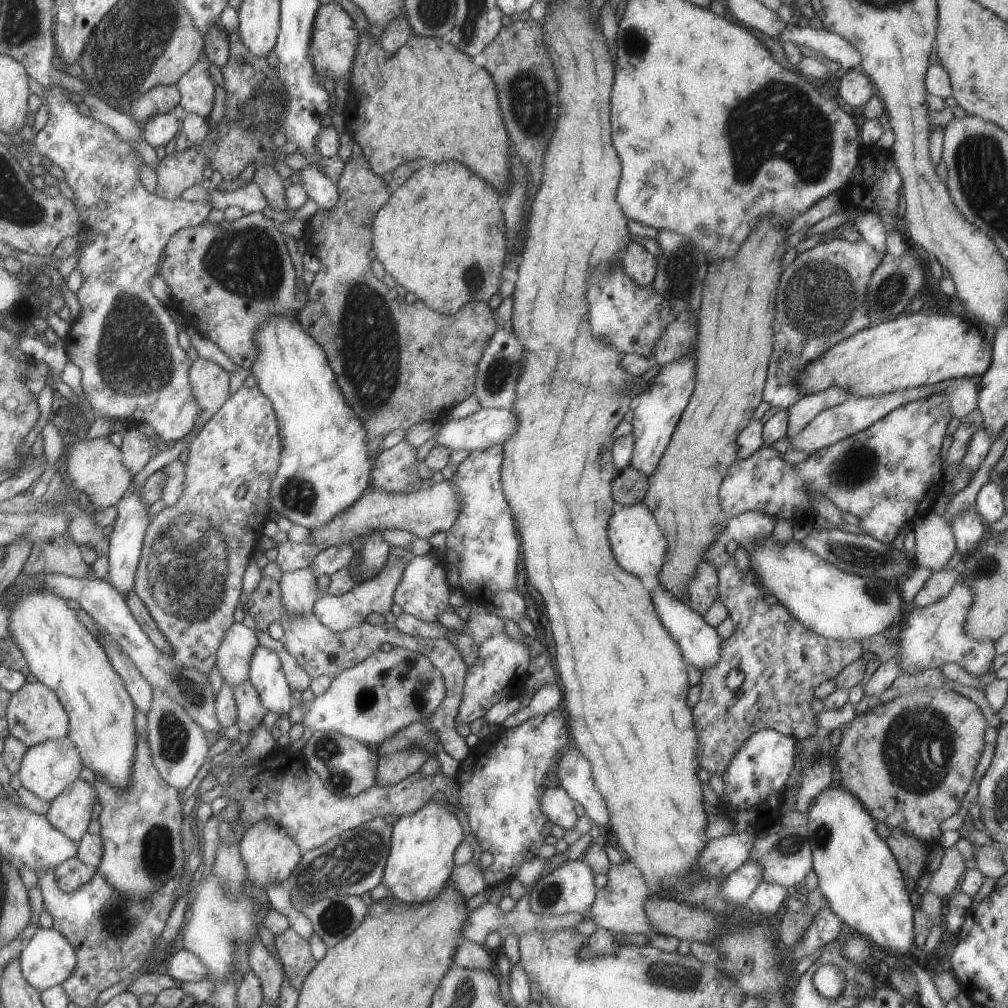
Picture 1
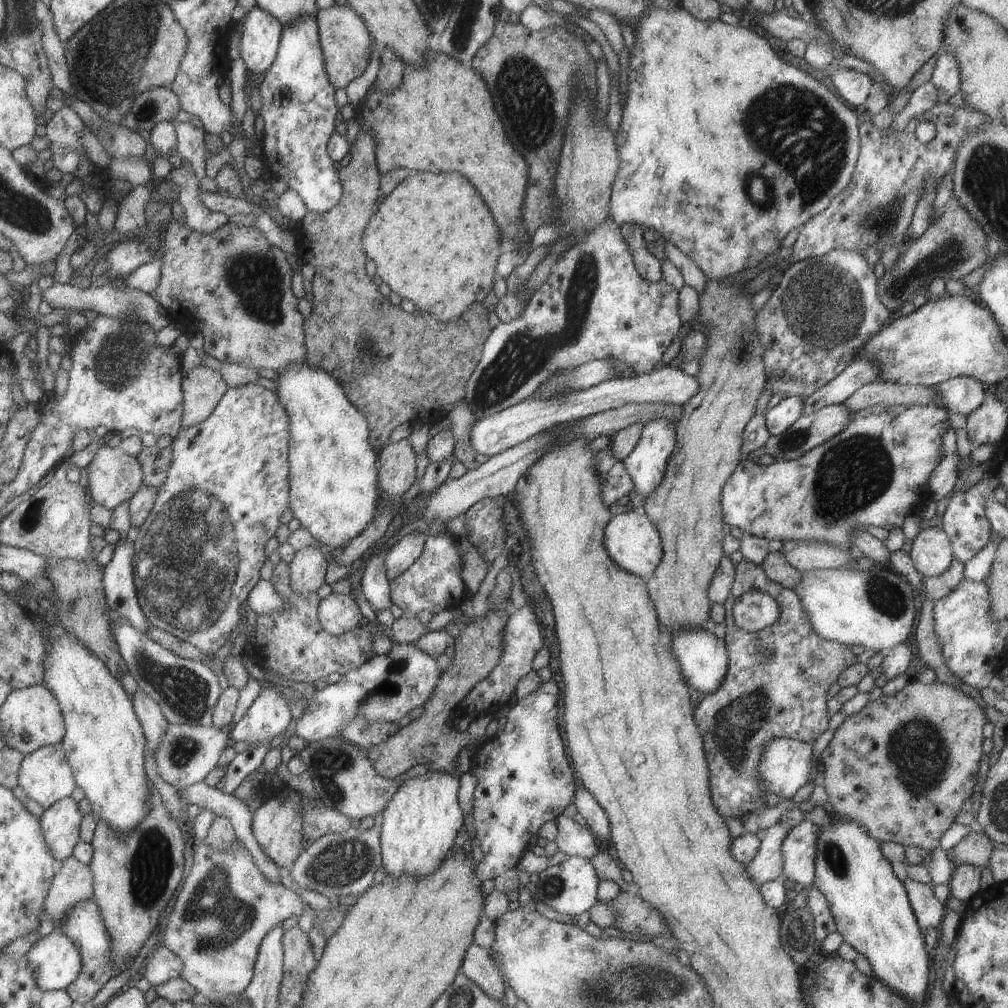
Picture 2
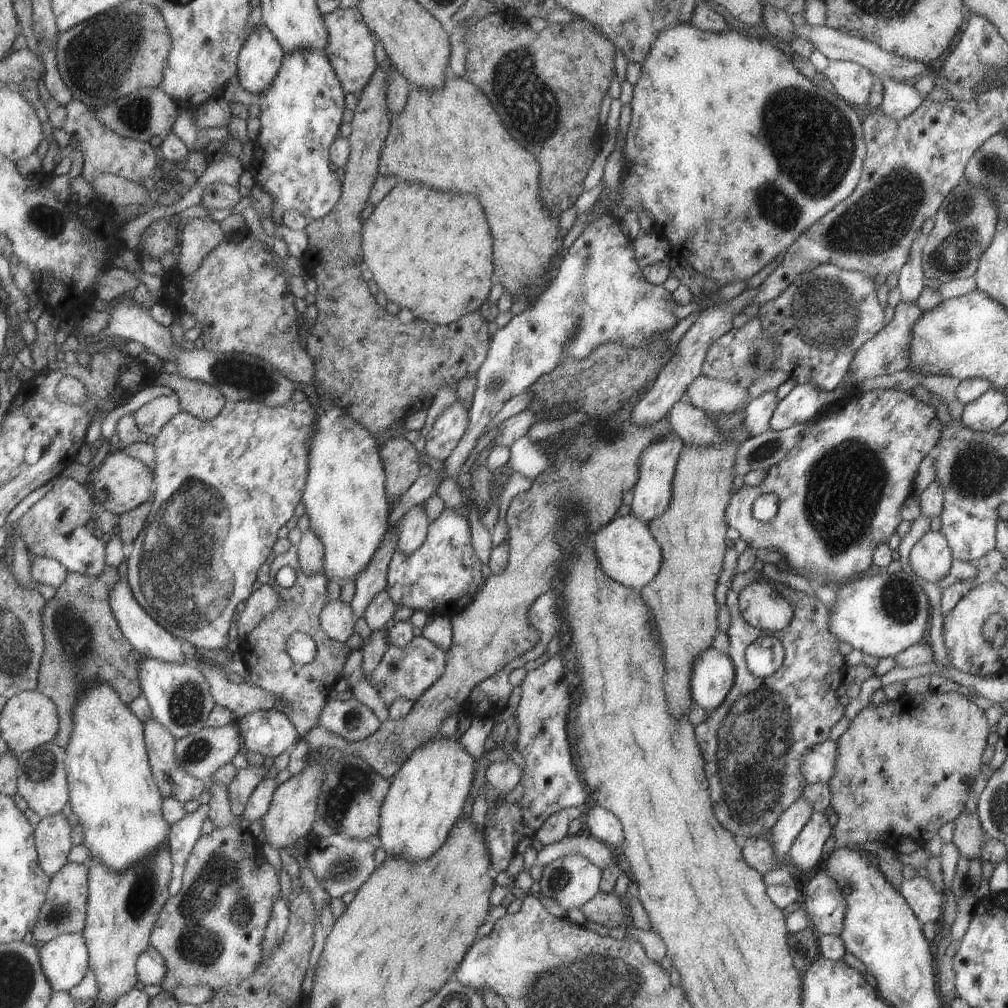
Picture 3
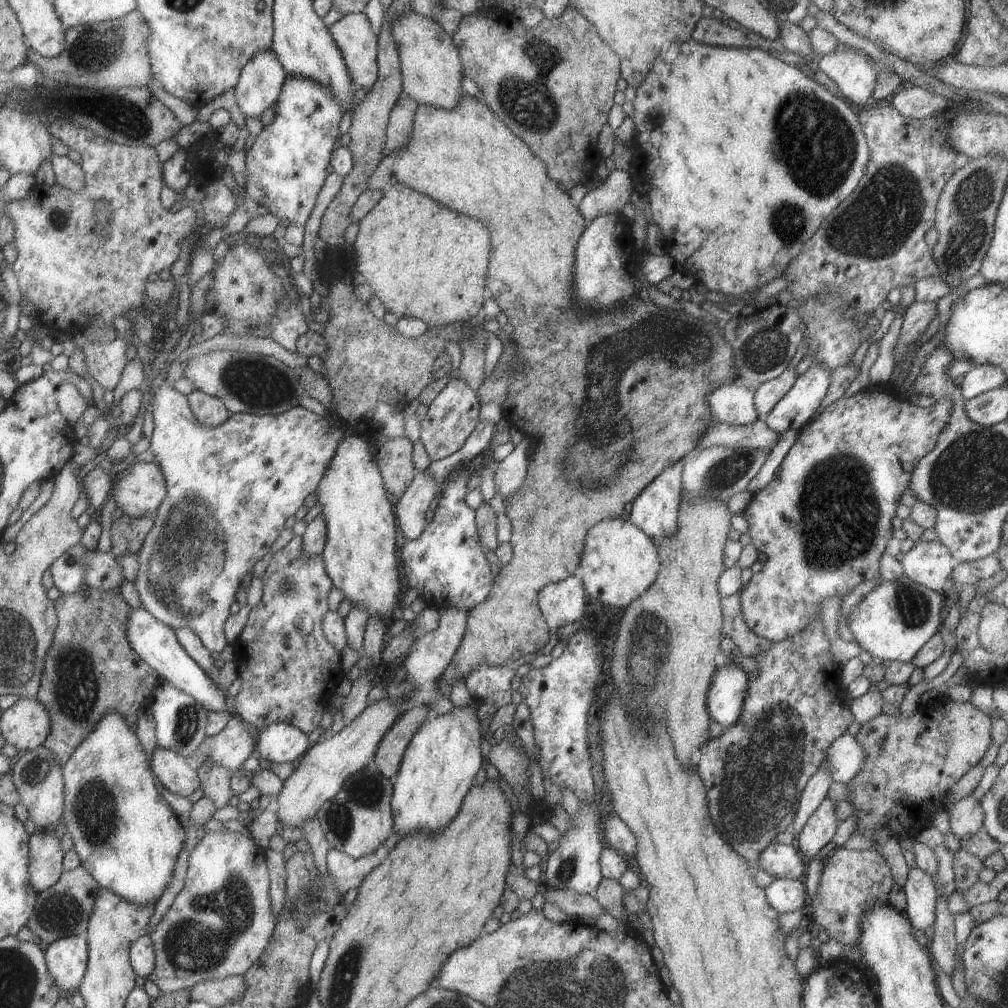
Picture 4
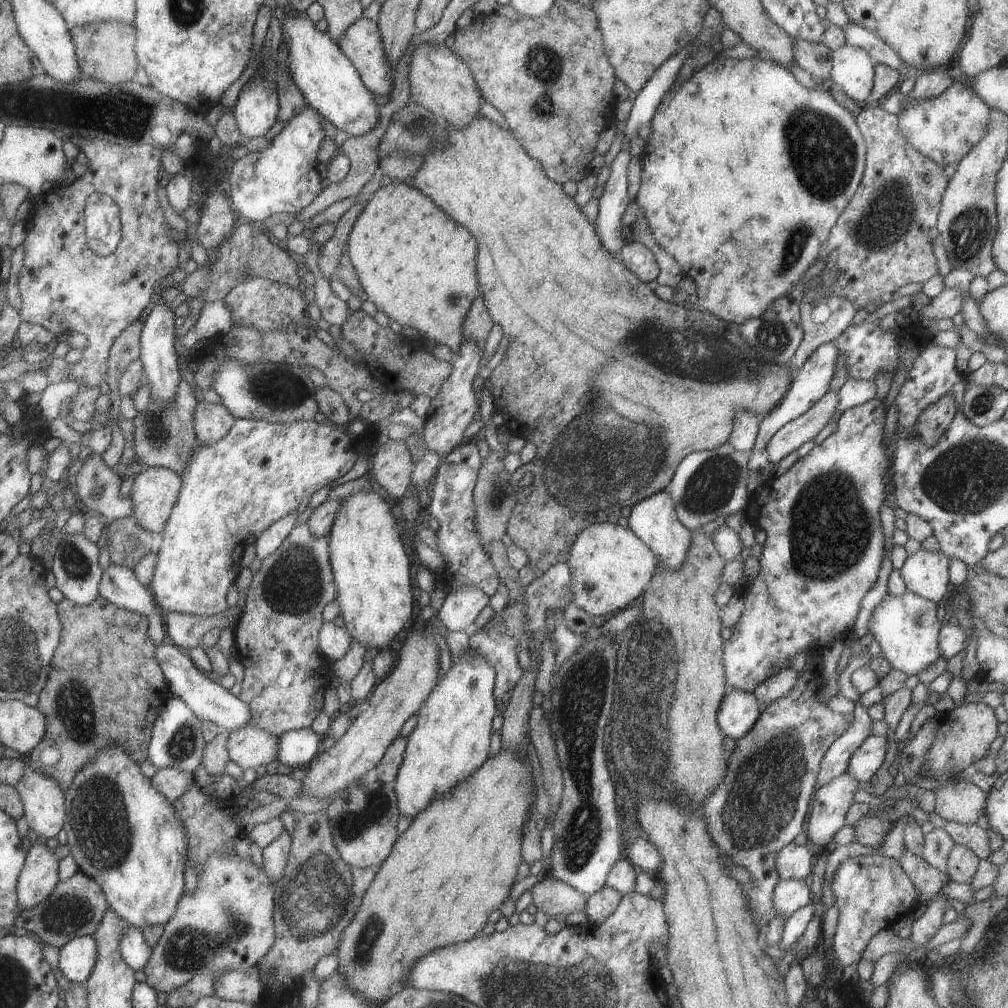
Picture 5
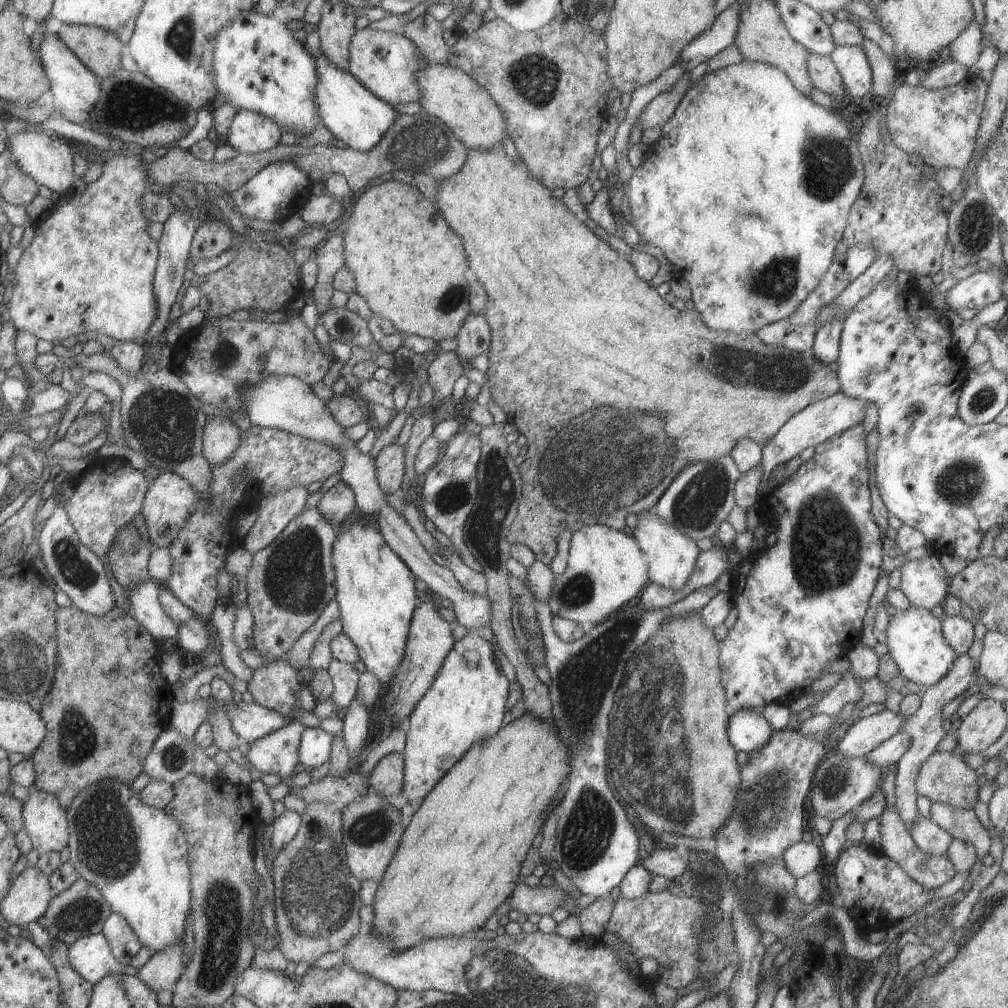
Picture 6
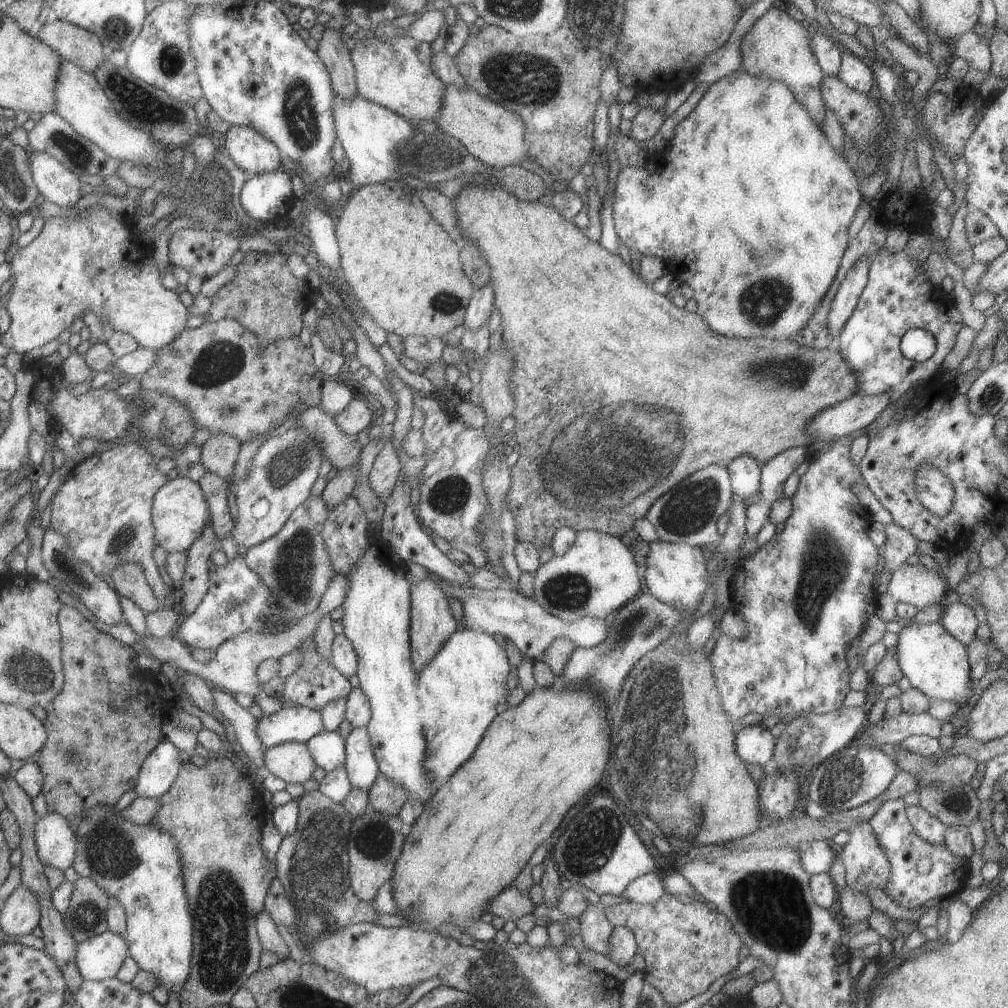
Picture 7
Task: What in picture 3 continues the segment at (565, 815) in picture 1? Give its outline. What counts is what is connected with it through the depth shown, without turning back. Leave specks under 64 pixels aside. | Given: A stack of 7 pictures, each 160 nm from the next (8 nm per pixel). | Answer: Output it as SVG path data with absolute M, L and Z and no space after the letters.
M575 834L563 836L561 840L553 842L553 844L544 845L539 852L535 864L545 867L551 860L567 856L567 854L581 854L583 858L587 858L591 864L597 866L599 870L603 870L613 864L614 856L611 855L611 848L599 840L595 840L593 836L585 836L585 834Z

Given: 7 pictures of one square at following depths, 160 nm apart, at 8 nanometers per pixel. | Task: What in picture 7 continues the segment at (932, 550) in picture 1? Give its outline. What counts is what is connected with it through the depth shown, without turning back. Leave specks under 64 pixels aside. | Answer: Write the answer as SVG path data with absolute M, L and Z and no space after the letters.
M904 563L892 572L885 592L877 595L876 614L883 622L889 622L893 620L895 606L899 602L911 604L917 611L920 611L932 604L938 604L948 591L944 572L927 570L921 563L915 564L915 566Z

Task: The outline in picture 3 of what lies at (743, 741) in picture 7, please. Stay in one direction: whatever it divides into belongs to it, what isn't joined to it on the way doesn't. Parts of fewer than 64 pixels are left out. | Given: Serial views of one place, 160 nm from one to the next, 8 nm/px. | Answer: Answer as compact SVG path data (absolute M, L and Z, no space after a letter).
M710 647L695 656L691 666L691 699L701 706L706 714L715 712L735 682L735 668L725 654L725 647L719 651Z

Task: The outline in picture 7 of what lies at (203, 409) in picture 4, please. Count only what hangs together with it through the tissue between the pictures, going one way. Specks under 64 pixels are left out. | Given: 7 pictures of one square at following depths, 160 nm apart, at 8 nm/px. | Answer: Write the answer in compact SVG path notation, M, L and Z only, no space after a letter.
M210 434L200 447L201 466L225 482L229 482L235 470L239 450L240 443L233 436Z

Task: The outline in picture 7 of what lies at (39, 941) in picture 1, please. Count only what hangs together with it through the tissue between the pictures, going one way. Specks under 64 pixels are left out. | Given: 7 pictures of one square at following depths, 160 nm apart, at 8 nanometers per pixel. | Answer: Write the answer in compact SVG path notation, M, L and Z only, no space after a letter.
M105 930L76 944L75 963L82 979L101 981L116 977L127 956L125 938Z

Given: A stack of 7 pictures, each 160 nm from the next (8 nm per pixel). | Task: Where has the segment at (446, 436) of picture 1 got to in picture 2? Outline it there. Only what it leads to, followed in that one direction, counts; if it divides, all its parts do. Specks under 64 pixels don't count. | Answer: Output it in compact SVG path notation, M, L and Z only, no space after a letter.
M667 365L653 369L648 373L635 373L628 377L601 381L589 388L571 391L565 396L523 399L521 402L495 414L484 416L479 420L475 419L468 437L470 445L476 453L490 457L531 438L540 431L550 430L555 424L563 424L573 419L582 419L587 415L594 415L607 409L616 409L629 403L682 405L697 391L698 382L695 377L687 376L679 367Z

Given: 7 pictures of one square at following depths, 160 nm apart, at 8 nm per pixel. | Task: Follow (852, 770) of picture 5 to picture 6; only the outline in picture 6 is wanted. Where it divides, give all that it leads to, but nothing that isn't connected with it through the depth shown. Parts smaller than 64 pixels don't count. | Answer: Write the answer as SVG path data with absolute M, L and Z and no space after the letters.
M899 731L892 734L889 738L881 741L875 748L872 748L862 759L873 766L883 769L889 764L894 764L898 758L907 752L907 748L911 746L911 736Z

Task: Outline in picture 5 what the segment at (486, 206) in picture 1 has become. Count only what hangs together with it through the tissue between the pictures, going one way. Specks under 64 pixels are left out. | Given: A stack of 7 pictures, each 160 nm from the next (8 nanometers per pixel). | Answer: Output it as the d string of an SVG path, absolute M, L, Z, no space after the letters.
M403 181L385 182L371 196L366 199L363 210L359 213L357 220L353 223L351 232L346 240L346 251L352 267L355 269L360 287L364 294L368 297L377 310L381 310L389 319L395 320L401 326L411 326L415 328L417 333L422 334L427 340L433 341L435 344L444 344L448 346L453 356L457 356L460 344L462 343L462 322L473 302L475 296L479 294L479 286L475 280L475 254L477 254L477 242L475 238L459 224L453 224L453 220L449 216L445 216L445 212L441 212L430 198L427 198L422 192L419 192L411 184Z

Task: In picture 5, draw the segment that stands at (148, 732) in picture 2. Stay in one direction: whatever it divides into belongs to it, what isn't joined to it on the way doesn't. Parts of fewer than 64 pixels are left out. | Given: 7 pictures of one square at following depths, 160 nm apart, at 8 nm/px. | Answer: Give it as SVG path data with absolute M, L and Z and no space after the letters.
M174 766L158 768L150 781L157 792L160 792L168 801L173 802L193 782L193 772L190 773Z

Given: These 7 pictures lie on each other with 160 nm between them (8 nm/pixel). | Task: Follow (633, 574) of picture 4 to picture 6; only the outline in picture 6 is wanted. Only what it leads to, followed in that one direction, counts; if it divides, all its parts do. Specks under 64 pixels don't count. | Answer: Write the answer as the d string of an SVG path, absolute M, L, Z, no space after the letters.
M583 525L579 530L573 531L571 535L564 571L558 577L554 576L547 604L549 612L577 624L589 622L589 624L596 625L601 623L619 607L637 599L648 582L647 569L643 552L637 541L629 534L607 528L607 525Z

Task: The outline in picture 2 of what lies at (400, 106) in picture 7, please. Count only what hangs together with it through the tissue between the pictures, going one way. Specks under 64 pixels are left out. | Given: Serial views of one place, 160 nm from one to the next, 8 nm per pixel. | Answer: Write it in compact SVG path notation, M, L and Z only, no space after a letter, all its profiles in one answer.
M333 3L313 14L316 20L324 71L333 88L345 88L353 78L361 76L370 53L370 34L361 17L349 6Z

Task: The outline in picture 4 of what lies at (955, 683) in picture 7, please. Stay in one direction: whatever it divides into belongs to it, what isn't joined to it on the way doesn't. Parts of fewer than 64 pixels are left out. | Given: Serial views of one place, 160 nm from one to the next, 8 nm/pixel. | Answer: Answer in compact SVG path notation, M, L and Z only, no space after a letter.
M901 575L892 581L881 581L881 584L873 587L867 592L861 601L851 608L848 615L847 626L861 650L866 650L875 660L907 662L935 633L939 632L941 626L941 607L946 602L944 593L925 588L905 575Z

